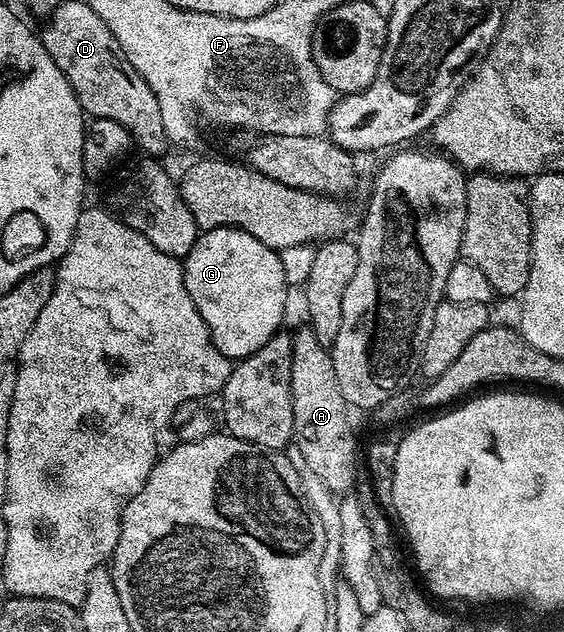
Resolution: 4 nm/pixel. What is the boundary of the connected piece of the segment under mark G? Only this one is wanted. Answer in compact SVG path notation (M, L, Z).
M222 226L212 230L203 230L193 244L187 257L182 259L185 288L201 312L201 320L211 333L211 339L225 357L242 360L257 352L273 335L280 333L283 313L287 310L289 287L285 280L285 268L280 251L270 250L257 236L238 230L236 226Z

